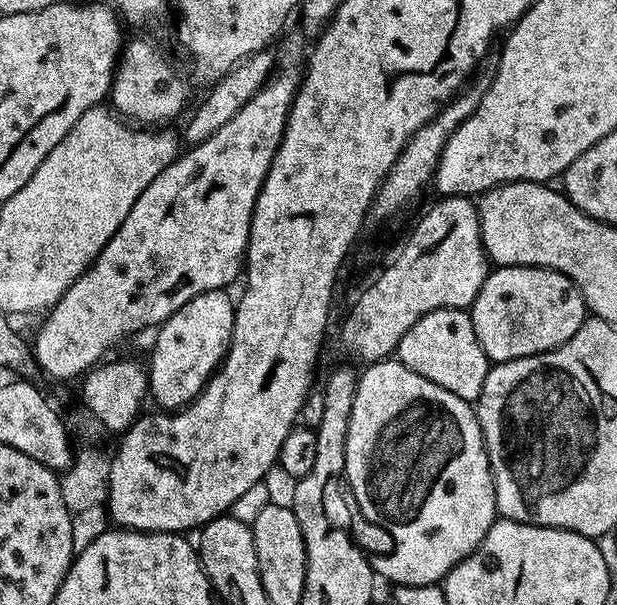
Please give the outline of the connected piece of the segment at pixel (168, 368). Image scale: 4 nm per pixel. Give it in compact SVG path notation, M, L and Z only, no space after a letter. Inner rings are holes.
M224 290L198 294L198 298L190 298L186 306L159 325L152 344L152 361L147 361L146 367L151 399L156 399L161 409L175 410L191 402L223 362L236 317L236 305L228 294Z

